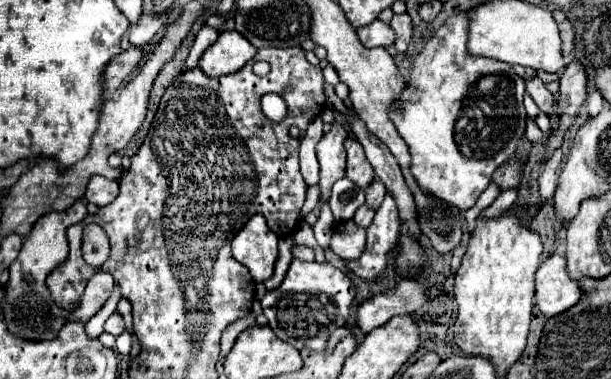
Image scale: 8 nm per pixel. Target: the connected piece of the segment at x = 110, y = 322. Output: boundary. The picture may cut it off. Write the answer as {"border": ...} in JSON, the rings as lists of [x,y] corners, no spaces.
{"border":[[[115,311],[115,313],[113,313],[109,319],[107,319],[107,323],[105,323],[105,331],[117,337],[117,335],[121,335],[121,333],[123,333],[123,329],[125,329],[125,321],[123,321],[123,315]]]}

